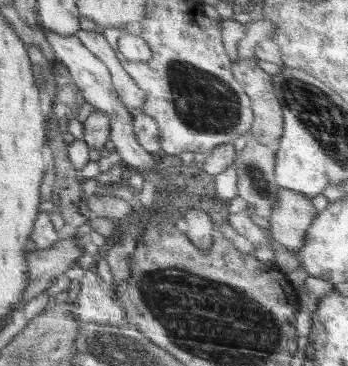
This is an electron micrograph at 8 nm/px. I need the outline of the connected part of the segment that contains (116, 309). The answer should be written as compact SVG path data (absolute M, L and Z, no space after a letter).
M85 272L79 281L81 286L74 297L78 301L79 312L75 312L75 320L95 322L98 325L117 326L125 322L126 314L122 304L114 300L102 282L98 282L95 273Z

